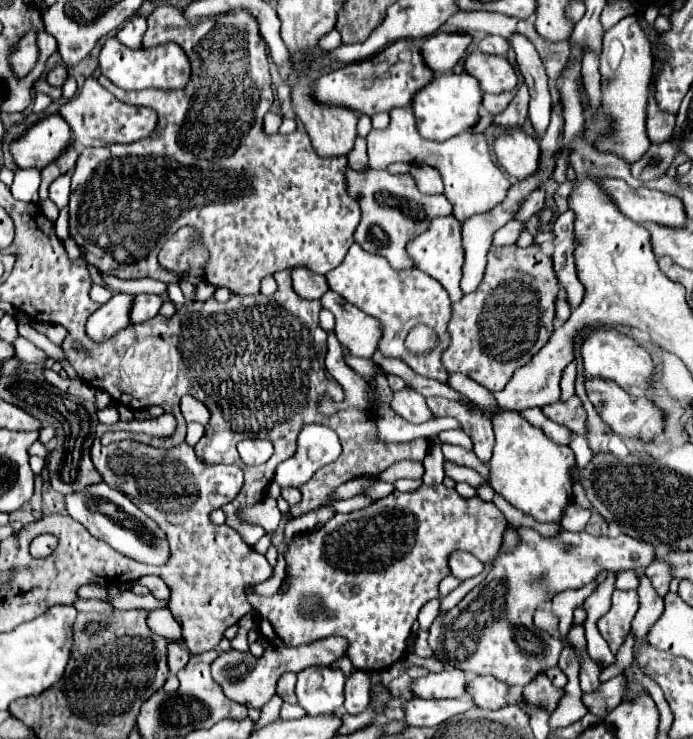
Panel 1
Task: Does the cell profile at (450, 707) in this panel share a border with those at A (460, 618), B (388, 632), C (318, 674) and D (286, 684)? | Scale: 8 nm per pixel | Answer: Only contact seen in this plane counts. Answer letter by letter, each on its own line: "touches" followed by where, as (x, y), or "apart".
A: apart
B: apart
C: apart
D: apart

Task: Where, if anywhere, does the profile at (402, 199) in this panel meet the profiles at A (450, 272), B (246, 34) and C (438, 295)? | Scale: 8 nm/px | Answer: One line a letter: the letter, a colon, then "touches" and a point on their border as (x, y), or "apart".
A: touches (413, 237)
B: touches (355, 200)
C: touches (382, 257)

